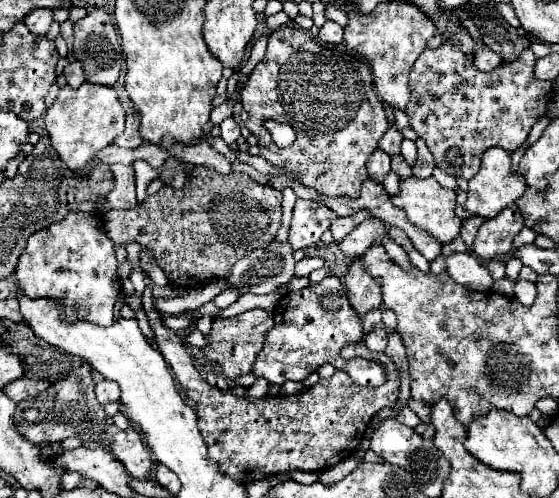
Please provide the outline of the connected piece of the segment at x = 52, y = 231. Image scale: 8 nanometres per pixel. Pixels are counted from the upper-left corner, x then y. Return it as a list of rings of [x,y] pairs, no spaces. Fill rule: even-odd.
[[[70,212],[62,222],[50,224],[28,238],[18,258],[16,280],[28,298],[52,298],[68,316],[112,326],[114,302],[122,288],[116,266],[114,244],[104,232],[102,216],[98,212]]]

